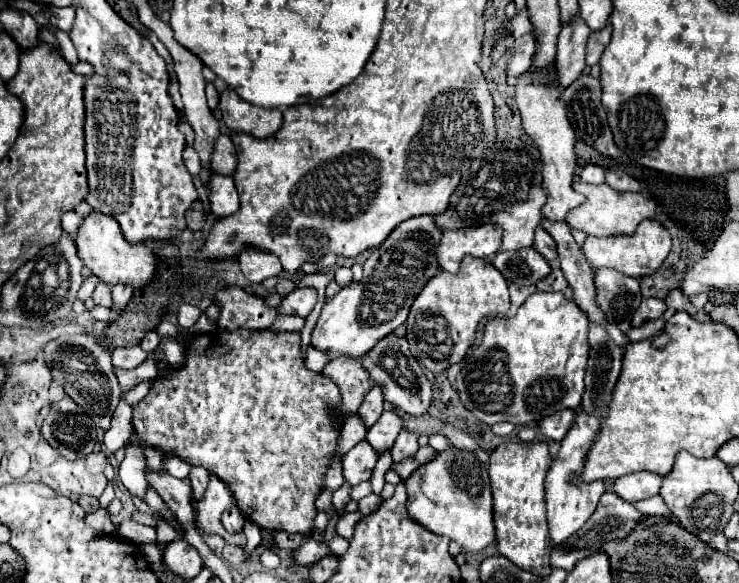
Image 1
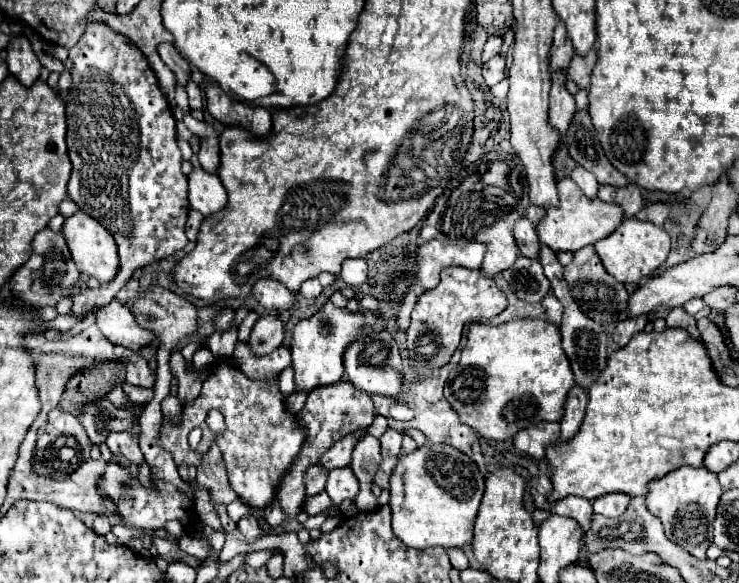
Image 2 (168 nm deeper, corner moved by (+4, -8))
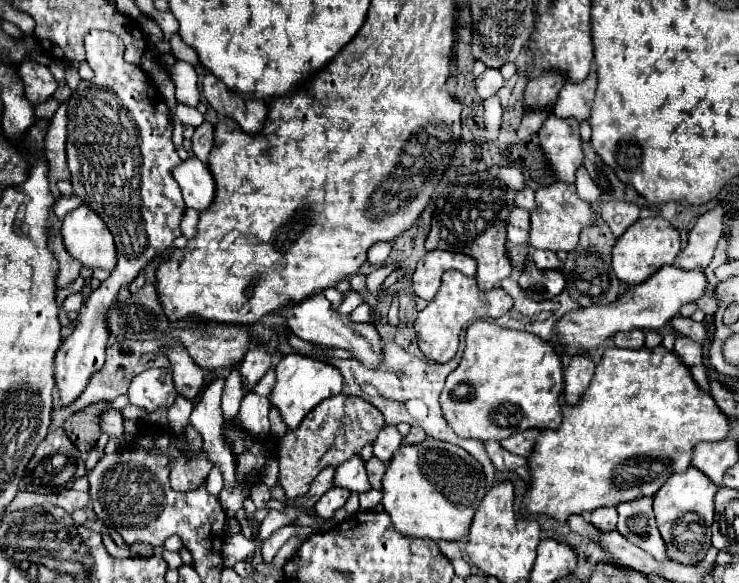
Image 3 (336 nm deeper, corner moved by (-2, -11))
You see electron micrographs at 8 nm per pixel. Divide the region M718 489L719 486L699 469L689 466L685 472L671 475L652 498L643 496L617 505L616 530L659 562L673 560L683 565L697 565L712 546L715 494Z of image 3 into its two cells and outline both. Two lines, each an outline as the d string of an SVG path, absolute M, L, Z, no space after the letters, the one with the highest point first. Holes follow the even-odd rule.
M689 466L685 472L671 475L652 497L657 528L666 544L668 558L691 566L700 563L707 555L708 548L712 546L715 494L718 489L719 486L699 469Z
M643 496L623 502L616 507L618 522L616 530L625 539L640 547L659 562L672 561L668 558L666 544L657 528L653 512L653 499Z

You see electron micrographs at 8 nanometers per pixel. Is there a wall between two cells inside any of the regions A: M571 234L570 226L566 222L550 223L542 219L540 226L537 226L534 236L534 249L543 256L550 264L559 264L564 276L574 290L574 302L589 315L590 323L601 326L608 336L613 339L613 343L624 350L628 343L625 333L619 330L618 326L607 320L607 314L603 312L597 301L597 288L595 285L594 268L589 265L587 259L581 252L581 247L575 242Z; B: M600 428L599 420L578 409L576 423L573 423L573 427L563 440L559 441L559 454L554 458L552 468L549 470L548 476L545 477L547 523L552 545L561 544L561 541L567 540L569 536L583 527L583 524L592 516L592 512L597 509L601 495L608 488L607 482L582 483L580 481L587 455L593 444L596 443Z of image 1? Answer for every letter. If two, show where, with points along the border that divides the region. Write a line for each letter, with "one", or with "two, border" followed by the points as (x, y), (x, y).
A: two, border (540, 226), (549, 234), (556, 245), (558, 263)
B: one

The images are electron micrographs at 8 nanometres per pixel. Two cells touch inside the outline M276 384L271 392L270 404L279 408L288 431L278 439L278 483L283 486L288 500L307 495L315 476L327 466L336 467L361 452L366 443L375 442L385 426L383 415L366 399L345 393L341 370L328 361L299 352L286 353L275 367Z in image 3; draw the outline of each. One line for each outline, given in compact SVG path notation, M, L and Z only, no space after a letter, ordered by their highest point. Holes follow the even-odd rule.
M299 352L286 353L275 367L276 384L271 392L270 404L279 408L288 430L295 430L305 415L328 397L345 391L341 370L328 361Z
M339 393L338 395L328 397L311 409L300 425L295 430L288 430L278 439L277 446L278 453L278 483L283 486L288 500L299 499L307 495L311 483L313 483L315 476L319 475L322 469L327 466L336 467L343 462L347 462L351 456L361 452L366 443L375 442L379 431L385 426L383 415L375 406L368 403L366 399L351 394Z

